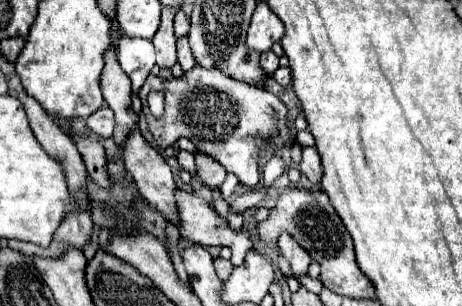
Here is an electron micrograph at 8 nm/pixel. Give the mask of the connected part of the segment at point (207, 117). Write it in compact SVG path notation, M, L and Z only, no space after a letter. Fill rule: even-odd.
M196 64L192 72L186 72L182 78L172 80L148 76L138 96L142 100L142 112L148 118L150 132L160 148L174 144L178 138L188 138L202 152L218 160L226 168L226 172L236 174L240 182L250 188L256 188L256 184L260 182L258 150L264 144L282 148L292 138L288 126L288 108L276 94L262 86L250 86L232 80L216 68L208 70ZM150 90L164 92L164 114L160 118L154 118L148 110L146 96Z

